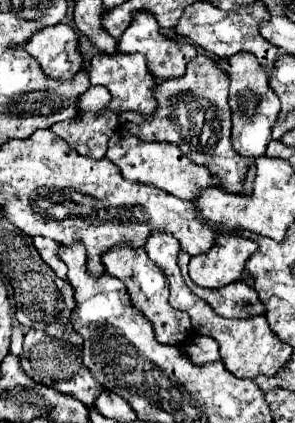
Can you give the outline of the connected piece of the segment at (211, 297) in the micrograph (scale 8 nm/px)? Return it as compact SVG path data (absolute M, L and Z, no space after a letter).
M180 252L178 264L180 264L181 273L188 288L198 298L206 300L216 314L220 314L224 318L246 318L246 316L254 316L254 314L264 314L264 306L260 306L256 290L242 280L232 282L226 288L216 288L216 290L196 286L188 276L188 260L190 260L190 254Z

